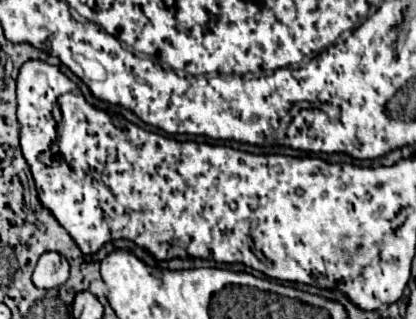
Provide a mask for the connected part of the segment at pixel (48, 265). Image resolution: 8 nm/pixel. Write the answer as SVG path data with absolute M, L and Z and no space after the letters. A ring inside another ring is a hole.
M44 252L32 274L36 288L56 288L68 280L68 260L58 252Z

